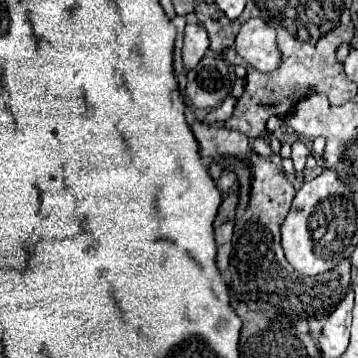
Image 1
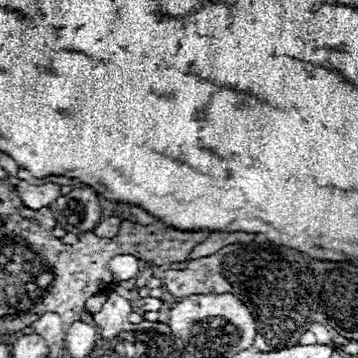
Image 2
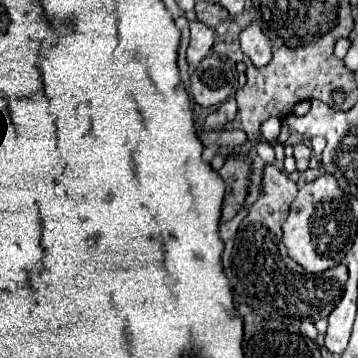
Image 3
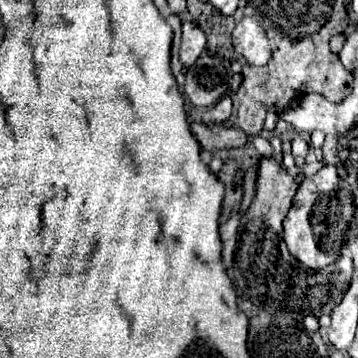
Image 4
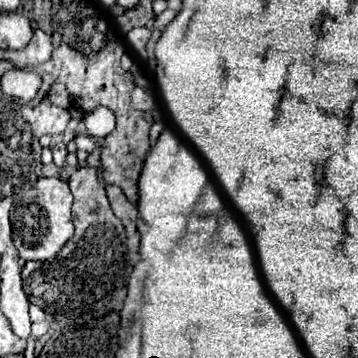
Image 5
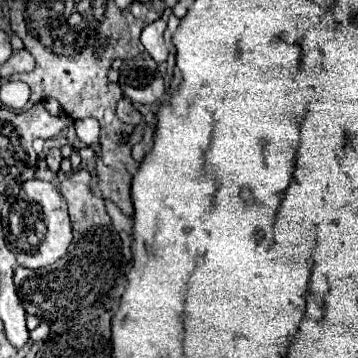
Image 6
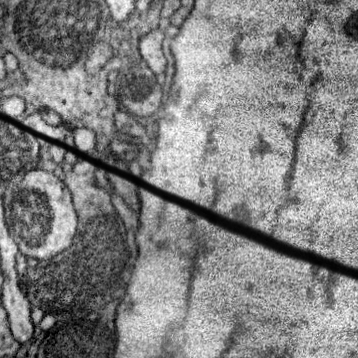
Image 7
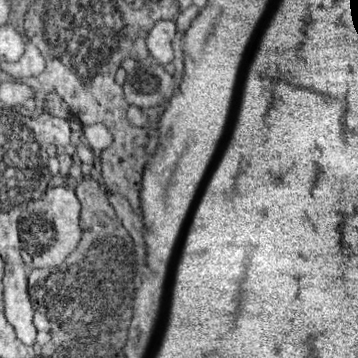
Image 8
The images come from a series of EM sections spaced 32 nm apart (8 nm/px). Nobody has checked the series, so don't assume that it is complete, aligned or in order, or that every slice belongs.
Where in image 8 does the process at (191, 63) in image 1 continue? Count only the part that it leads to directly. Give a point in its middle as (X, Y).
(159, 43)

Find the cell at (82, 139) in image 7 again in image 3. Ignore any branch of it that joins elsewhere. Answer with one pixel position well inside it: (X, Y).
(269, 130)

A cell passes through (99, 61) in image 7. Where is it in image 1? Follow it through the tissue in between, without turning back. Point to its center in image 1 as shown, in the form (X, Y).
(256, 43)

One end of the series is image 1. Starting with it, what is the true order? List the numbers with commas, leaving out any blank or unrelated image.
1, 4, 3, 7, 6, 2, 5, 8

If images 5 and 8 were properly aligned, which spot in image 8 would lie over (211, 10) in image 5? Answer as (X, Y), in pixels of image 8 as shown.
(240, 8)

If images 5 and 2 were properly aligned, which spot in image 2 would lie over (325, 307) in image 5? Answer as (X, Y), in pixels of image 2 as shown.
(309, 29)

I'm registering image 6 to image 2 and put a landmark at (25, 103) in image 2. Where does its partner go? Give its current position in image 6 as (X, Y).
(243, 20)

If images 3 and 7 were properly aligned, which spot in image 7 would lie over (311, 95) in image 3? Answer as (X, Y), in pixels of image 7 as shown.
(42, 106)

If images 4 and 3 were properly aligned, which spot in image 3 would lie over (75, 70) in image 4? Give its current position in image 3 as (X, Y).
(79, 66)

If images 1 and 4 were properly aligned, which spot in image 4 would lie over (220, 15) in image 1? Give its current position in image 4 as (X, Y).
(213, 13)

